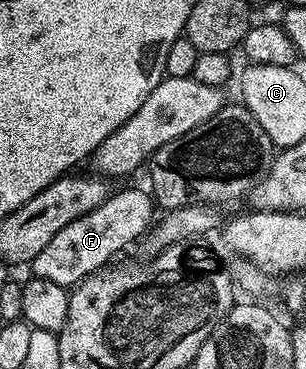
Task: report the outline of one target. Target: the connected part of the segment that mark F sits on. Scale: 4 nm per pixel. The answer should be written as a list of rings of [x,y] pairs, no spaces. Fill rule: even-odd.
[[[121,190],[118,194],[117,191],[110,193],[109,198],[103,200],[103,204],[99,204],[99,208],[95,208],[95,212],[87,212],[87,216],[79,216],[79,220],[71,220],[71,224],[67,224],[67,228],[62,228],[47,243],[47,248],[43,248],[43,252],[39,252],[39,256],[35,256],[35,260],[31,264],[32,277],[51,280],[51,284],[72,288],[89,275],[96,274],[98,270],[108,267],[116,259],[113,257],[124,246],[131,245],[138,237],[137,242],[150,229],[149,202],[151,206],[151,198],[146,191],[145,194],[141,190]]]

